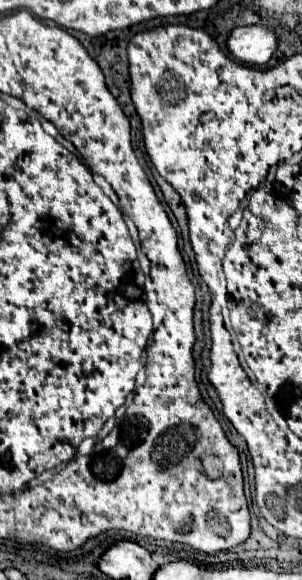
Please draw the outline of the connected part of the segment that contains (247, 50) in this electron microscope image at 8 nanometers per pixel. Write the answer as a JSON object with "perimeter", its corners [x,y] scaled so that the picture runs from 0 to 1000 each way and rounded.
{"perimeter":[[[841,41],[775,48],[755,66],[755,86],[815,110],[881,110],[921,83],[921,62],[901,48]]]}

